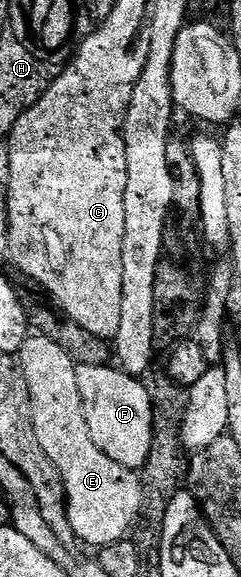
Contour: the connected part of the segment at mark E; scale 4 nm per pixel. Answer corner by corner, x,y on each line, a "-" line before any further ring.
29,334
18,352
18,362
26,377
26,385
30,389
32,402
32,424
34,437
38,437
38,445
42,453
60,470
64,482
64,502
68,505
68,520
72,526
73,536
77,540
89,543
93,549
99,549
118,542
131,532
132,525
138,517
138,509
142,505
142,485
139,474
131,467
118,465
118,461
110,461
106,453
94,445
90,438
90,429
86,429
86,413
82,409
82,397
78,393
77,364
50,337

